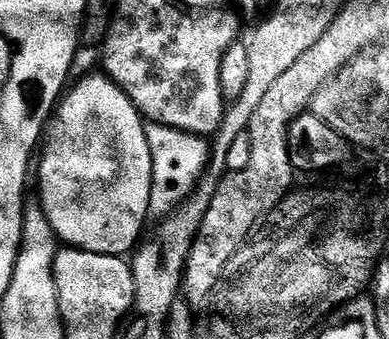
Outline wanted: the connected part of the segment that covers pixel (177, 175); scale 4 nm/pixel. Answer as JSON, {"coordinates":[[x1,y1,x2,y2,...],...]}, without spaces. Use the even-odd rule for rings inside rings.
{"coordinates":[[154,123,147,125,147,142,153,163,151,180,151,213,170,215,195,192,200,178,209,165,209,145,202,136,182,133,180,129,169,129]]}

